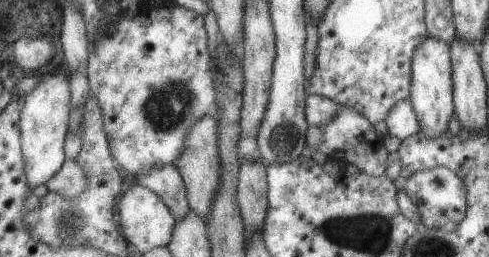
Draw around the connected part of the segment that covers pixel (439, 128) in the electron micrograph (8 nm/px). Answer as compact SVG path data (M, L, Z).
M427 35L419 45L416 45L411 55L411 85L408 100L417 115L420 131L423 131L427 139L435 139L437 135L448 132L447 123L453 117L453 86L449 57L447 43L433 39L431 35Z

